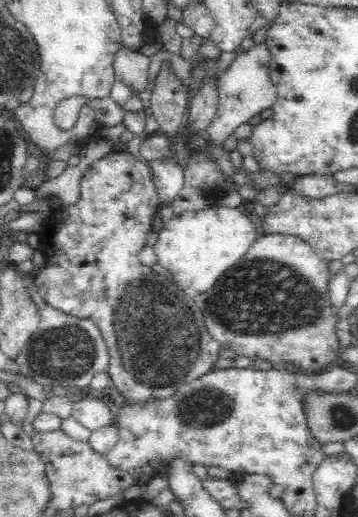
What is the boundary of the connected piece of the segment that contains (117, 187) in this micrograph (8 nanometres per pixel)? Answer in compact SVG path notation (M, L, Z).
M125 150L116 151L91 163L90 167L85 169L79 186L79 198L71 204L64 204L54 208L49 213L49 216L45 217L43 225L39 229L40 250L45 257L45 264L40 273L34 277L37 292L50 307L59 309L71 316L91 319L96 322L96 325L103 335L103 340L107 345L109 353L110 365L107 373L111 379L111 383L114 383L114 387L116 387L118 393L120 393L126 401L130 400L130 402L133 402L134 400L168 397L175 392L175 389L178 389L180 384L192 381L194 378L212 371L214 365L216 365L218 359L220 359L220 351L222 351L223 347L220 345L220 342L212 338L210 332L208 332L206 322L202 318L202 313L198 311L196 301L190 299L190 297L188 297L188 299L186 299L186 297L180 299L180 293L176 293L178 287L174 287L174 281L172 281L170 277L154 273L152 267L143 265L142 261L138 258L140 251L142 251L142 249L146 247L146 243L148 243L148 233L152 232L152 219L154 219L154 215L156 215L160 209L160 200L153 184L150 168L146 165L144 160L140 161L140 159L134 157L130 152Z

